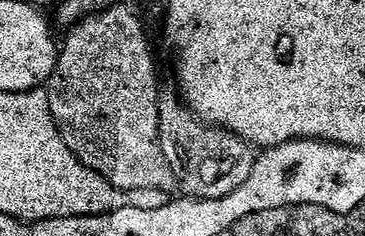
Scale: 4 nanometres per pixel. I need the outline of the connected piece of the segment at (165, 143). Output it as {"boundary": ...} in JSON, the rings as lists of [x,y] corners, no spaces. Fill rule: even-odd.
{"boundary":[[[162,91],[159,95],[159,134],[163,154],[167,162],[171,162],[171,170],[177,179],[177,188],[185,191],[182,193],[186,197],[194,200],[218,200],[239,190],[239,186],[251,178],[255,159],[251,145],[232,132],[194,118],[188,104],[176,91]]]}

